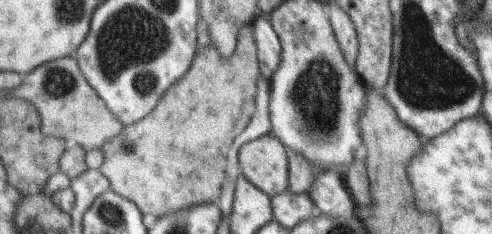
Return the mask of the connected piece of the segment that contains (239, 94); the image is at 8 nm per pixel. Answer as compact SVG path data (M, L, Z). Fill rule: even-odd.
M252 24L243 26L237 48L230 57L221 56L213 44L197 50L191 70L159 100L157 110L141 121L126 125L118 137L106 142L107 155L100 168L109 178L111 190L131 199L145 214L155 210L161 216L195 205L191 200L195 200L197 190L215 184L213 180L181 180L189 170L197 174L201 168L211 178L219 176L223 184L227 152L237 134L250 125L257 108L256 94L247 86L235 88L235 84L241 84L235 80L237 64L257 64L253 76L261 74ZM233 108L237 108L237 116L233 116ZM179 200L183 200L185 208L179 208Z

